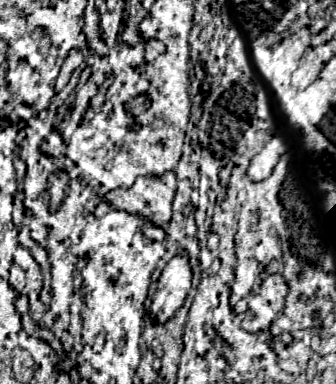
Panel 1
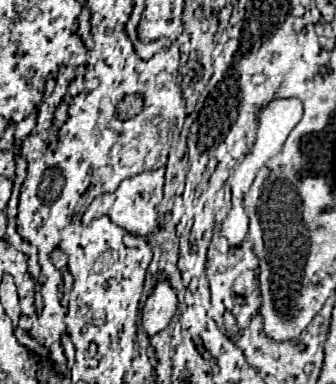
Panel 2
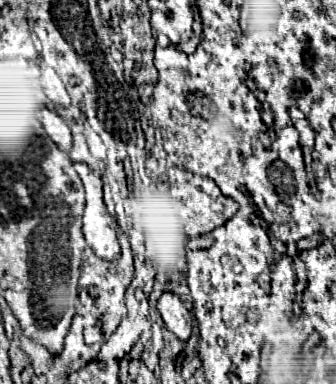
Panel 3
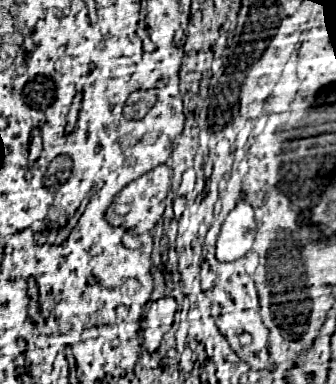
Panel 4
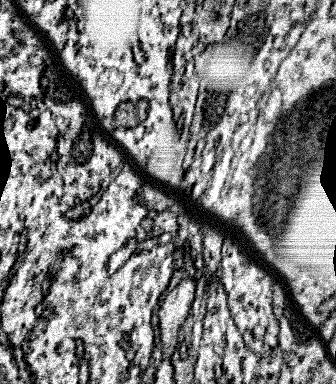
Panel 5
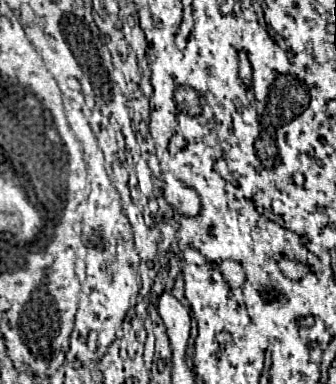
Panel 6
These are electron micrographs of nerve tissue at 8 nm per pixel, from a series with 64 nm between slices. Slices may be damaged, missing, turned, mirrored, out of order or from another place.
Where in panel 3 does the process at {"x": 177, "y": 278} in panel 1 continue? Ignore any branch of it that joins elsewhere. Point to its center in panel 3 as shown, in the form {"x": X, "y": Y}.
{"x": 175, "y": 318}

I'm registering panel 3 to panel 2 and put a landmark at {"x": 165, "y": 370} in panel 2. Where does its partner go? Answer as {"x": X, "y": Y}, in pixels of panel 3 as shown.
{"x": 170, "y": 370}

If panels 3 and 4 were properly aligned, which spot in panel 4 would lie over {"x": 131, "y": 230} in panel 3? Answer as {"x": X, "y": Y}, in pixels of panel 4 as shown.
{"x": 204, "y": 230}

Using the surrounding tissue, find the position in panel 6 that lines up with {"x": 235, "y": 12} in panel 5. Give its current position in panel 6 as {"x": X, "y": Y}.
{"x": 88, "y": 3}

